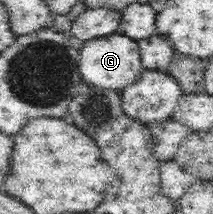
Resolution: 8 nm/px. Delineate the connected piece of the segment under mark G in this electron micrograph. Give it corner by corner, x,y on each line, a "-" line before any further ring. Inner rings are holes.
118,32
116,34
90,39
79,50
79,73
84,86
120,93
125,86
136,82
144,70
141,65
139,43

